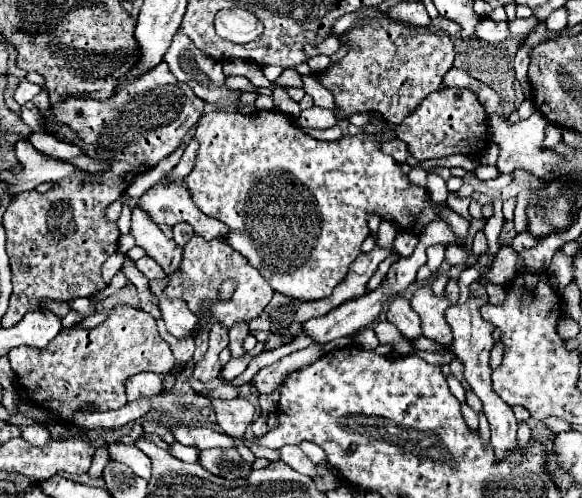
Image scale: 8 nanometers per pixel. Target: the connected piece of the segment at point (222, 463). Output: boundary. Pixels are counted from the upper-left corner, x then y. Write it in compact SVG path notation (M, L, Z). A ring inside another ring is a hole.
M235 448L201 450L199 460L201 466L207 468L211 474L223 478L245 478L251 472L251 466L241 458L241 454Z

